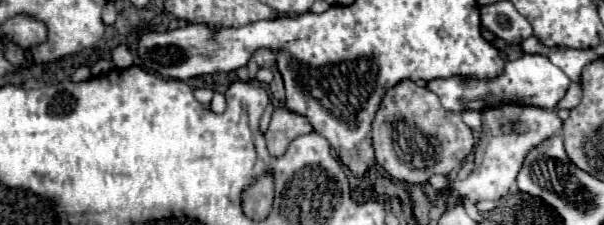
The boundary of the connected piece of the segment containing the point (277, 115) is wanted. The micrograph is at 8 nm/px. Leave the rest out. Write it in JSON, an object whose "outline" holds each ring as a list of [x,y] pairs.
{"outline":[[[279,106],[273,110],[269,128],[265,132],[267,148],[273,156],[283,156],[293,138],[309,132],[313,132],[313,126],[305,116],[291,112],[285,106]]]}

